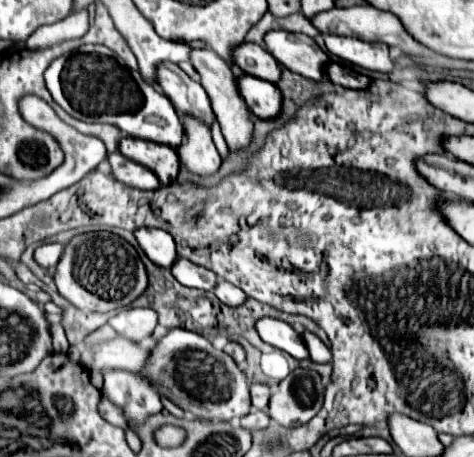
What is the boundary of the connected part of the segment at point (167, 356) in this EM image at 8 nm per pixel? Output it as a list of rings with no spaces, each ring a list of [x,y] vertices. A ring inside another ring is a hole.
[[[174,328],[152,350],[142,374],[148,376],[154,386],[160,386],[160,392],[166,398],[170,398],[182,410],[192,412],[196,418],[228,422],[228,420],[246,416],[250,412],[250,386],[244,372],[234,364],[236,362],[222,350],[218,350],[218,356],[216,356],[216,348],[200,334]],[[166,344],[180,344],[180,346],[166,346]]]

